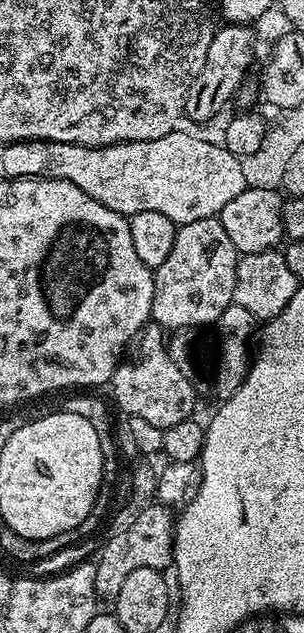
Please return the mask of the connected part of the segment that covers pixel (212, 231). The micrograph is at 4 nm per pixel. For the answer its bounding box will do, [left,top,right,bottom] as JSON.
[151,218,239,332]

